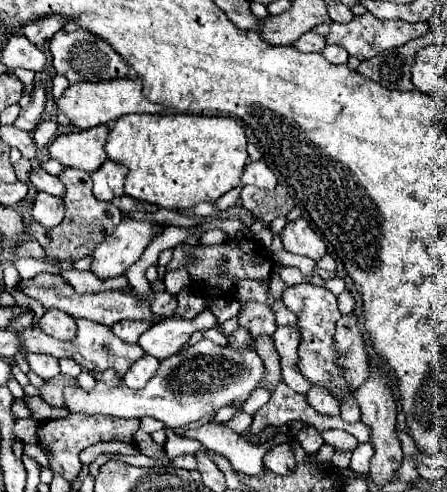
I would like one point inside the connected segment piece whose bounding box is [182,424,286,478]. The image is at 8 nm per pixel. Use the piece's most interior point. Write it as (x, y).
(247, 459)

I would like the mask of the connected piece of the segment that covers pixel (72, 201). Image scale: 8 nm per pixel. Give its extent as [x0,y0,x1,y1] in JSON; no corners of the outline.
[28,168,122,260]

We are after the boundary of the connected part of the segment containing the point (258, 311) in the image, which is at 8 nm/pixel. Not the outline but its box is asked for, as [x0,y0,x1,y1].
[238,302,276,340]

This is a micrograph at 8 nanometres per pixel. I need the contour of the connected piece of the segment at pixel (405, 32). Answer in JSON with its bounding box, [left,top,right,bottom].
[314,12,428,62]

